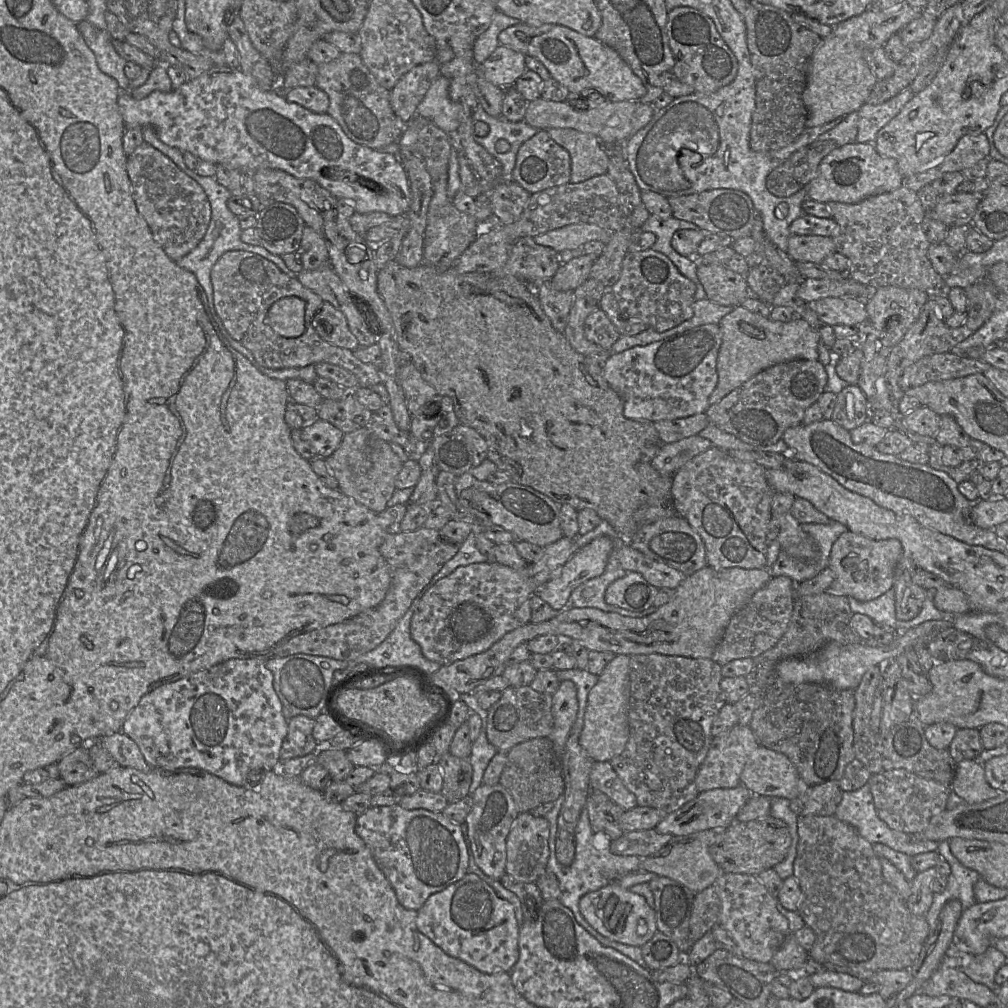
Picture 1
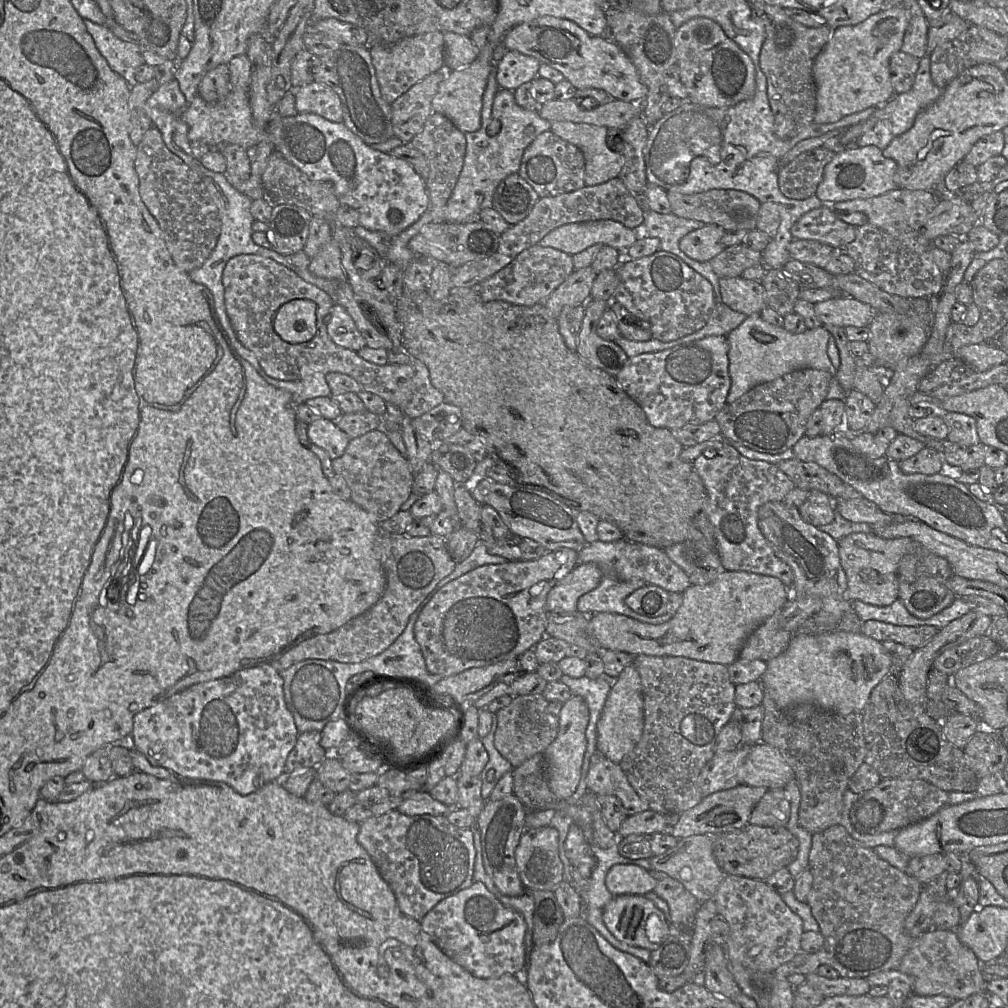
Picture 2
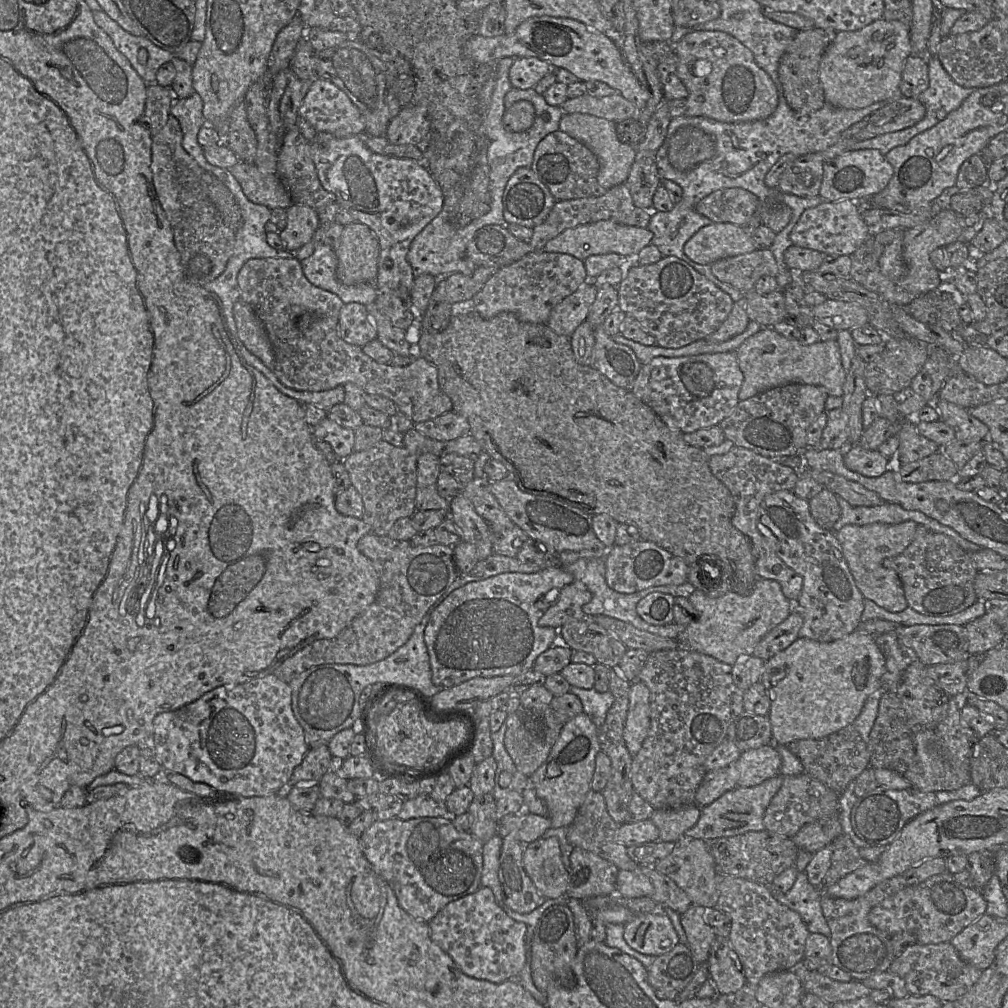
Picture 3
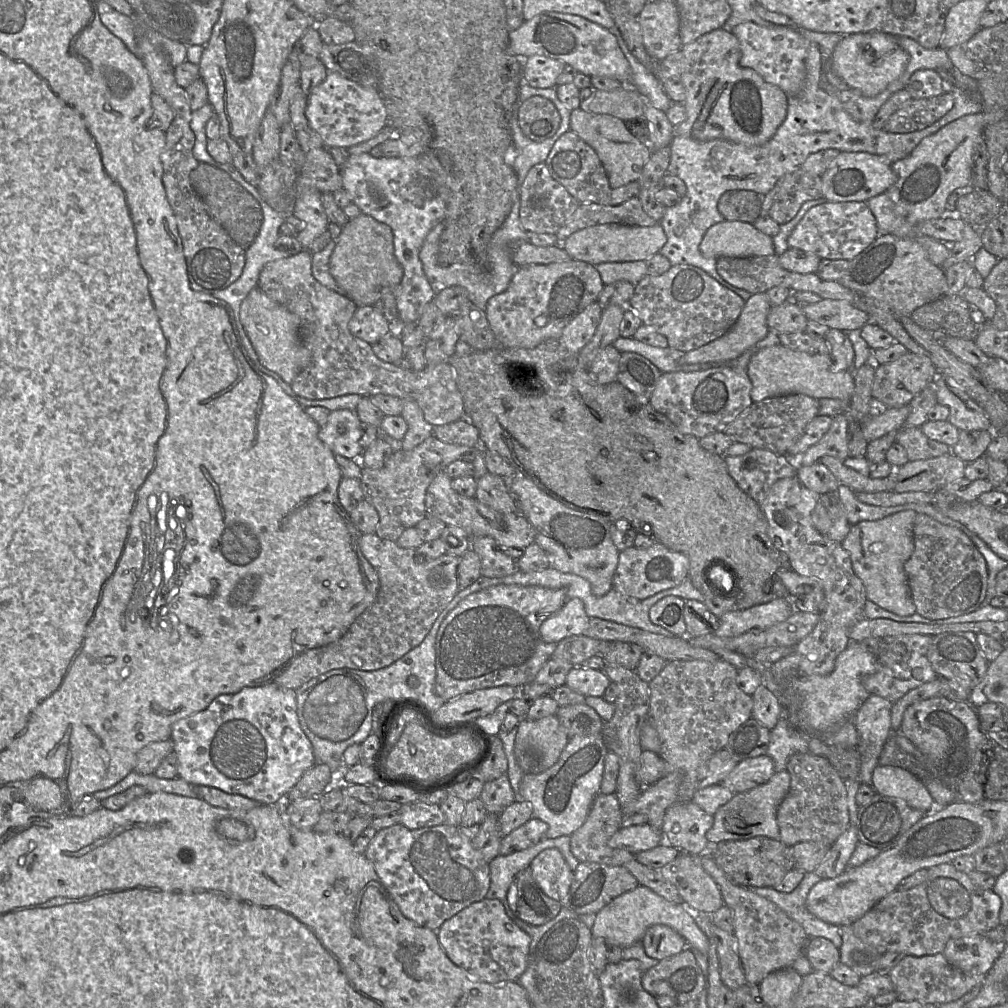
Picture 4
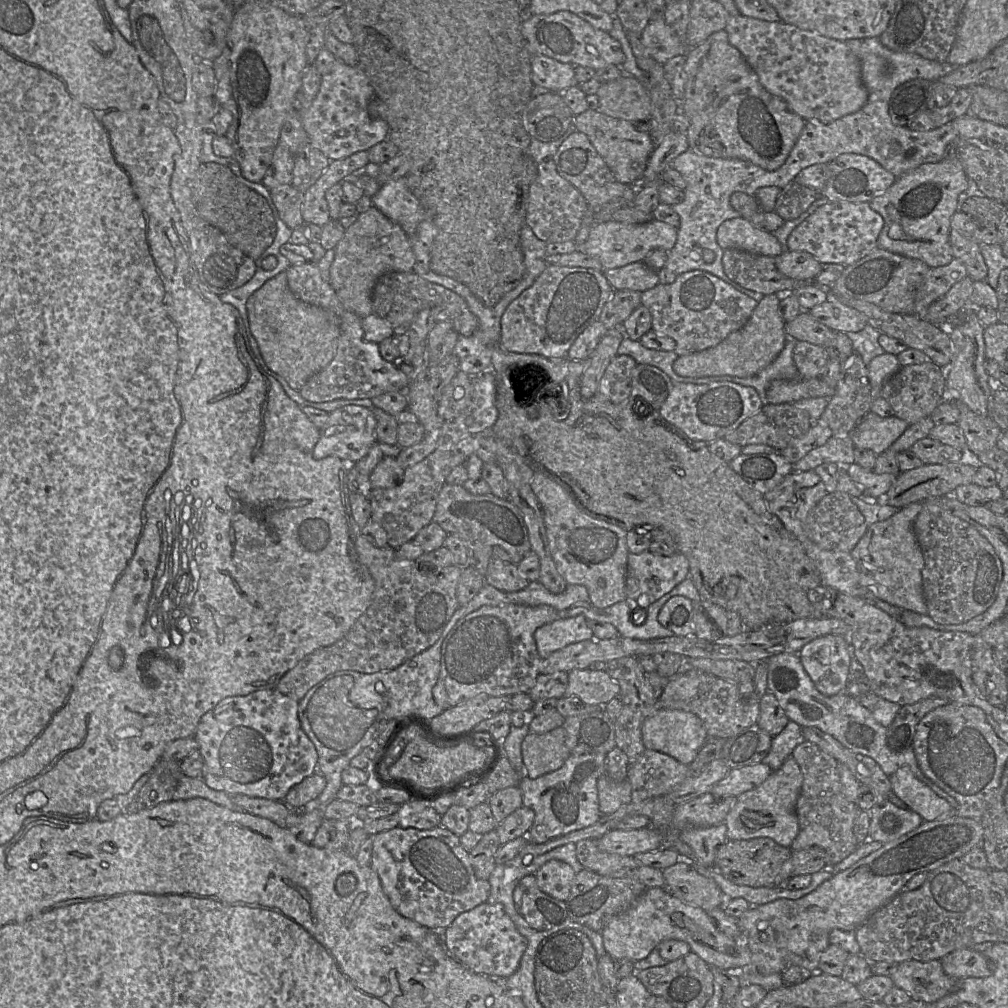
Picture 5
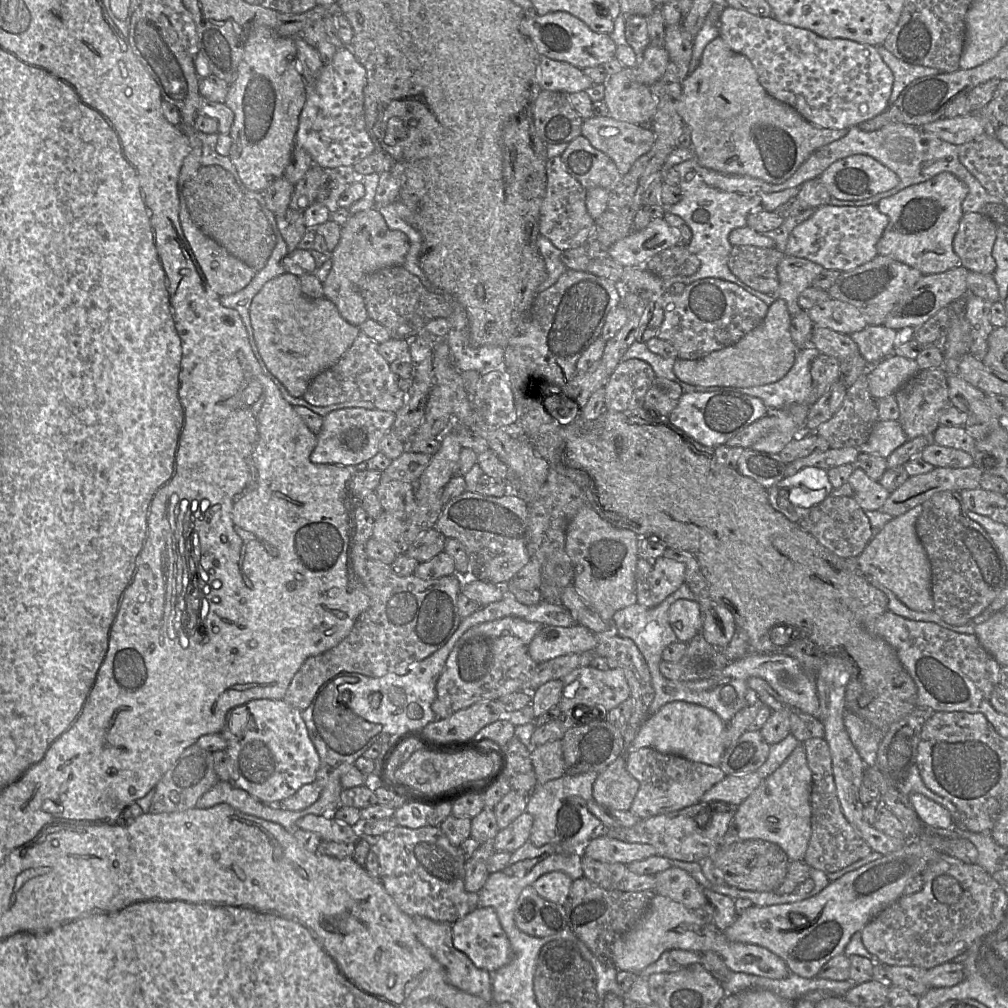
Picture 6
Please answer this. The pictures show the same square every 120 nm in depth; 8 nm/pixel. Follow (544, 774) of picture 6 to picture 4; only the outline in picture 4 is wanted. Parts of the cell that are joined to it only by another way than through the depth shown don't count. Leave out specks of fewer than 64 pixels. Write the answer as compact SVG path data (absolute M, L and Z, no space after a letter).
M555 715L539 720L520 718L514 754L524 774L540 773L553 766L569 736Z

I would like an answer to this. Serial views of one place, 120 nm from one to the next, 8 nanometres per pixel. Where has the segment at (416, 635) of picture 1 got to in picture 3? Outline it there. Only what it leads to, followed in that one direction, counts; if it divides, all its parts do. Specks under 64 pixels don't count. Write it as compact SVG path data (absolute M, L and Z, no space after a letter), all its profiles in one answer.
M551 563L536 573L501 573L450 592L433 610L424 630L433 684L446 689L475 677L517 676L533 668L537 657L559 642L558 630L540 626L539 620L559 591L574 580L560 565Z

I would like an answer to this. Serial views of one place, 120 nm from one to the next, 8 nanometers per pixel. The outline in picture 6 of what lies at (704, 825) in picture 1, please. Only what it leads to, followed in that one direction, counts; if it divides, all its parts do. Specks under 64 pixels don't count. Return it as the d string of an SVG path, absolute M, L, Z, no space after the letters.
M799 744L787 759L748 796L733 808L734 838L764 840L777 844L790 861L804 860L811 837L812 773L803 745Z

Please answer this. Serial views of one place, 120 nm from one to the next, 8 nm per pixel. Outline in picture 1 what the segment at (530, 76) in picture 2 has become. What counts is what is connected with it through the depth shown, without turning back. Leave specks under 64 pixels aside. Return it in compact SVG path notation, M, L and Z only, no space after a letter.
M502 45L479 68L487 81L502 89L513 87L516 80L527 70L525 55Z

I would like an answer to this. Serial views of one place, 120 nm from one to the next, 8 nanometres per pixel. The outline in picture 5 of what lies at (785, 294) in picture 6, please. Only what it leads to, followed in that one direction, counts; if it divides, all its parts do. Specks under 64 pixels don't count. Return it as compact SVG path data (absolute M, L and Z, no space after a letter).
M786 251L775 257L780 273L797 282L813 283L821 271L821 263L811 254L802 251Z

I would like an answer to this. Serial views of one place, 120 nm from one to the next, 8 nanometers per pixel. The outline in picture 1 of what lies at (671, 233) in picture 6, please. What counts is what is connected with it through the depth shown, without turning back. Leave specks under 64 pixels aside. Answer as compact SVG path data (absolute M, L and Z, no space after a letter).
M571 224L533 238L537 245L546 246L557 252L573 250L589 241L601 241L606 244L612 232L596 224Z

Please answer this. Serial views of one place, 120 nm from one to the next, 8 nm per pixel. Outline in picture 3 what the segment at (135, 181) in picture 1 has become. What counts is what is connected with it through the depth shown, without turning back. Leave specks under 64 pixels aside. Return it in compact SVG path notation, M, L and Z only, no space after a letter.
M169 114L165 126L152 137L151 171L158 200L173 231L186 280L201 286L212 282L225 270L233 254L235 232L223 222L201 184L203 169L182 146L183 132L177 118Z

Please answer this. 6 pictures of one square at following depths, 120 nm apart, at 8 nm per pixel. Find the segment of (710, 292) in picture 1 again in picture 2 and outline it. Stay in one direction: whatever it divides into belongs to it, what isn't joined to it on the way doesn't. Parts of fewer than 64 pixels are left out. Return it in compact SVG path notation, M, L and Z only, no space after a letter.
M743 277L719 279L722 302L731 310L746 316L760 315L767 307L766 293L759 281Z

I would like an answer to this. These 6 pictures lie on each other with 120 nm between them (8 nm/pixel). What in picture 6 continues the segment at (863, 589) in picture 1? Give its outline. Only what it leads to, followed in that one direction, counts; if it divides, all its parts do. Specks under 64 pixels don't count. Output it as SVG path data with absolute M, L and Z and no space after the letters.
M917 505L887 522L857 557L858 571L866 577L874 578L892 591L909 609L917 612L932 612L934 603L931 593L930 562L915 530L921 512L922 506Z

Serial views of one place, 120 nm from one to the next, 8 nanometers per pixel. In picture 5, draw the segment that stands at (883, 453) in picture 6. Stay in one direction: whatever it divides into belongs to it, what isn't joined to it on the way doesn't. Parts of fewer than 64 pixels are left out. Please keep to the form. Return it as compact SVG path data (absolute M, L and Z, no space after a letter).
M870 411L850 432L850 438L855 447L868 449L879 455L904 433L908 425L895 415L880 417Z

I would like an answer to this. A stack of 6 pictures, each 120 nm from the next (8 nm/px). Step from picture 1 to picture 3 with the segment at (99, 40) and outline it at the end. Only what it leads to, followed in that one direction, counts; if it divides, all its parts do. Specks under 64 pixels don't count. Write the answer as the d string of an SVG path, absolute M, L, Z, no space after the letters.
M103 10L93 12L93 19L147 84L154 83L157 70L175 57L173 53L157 47L146 37L125 31Z

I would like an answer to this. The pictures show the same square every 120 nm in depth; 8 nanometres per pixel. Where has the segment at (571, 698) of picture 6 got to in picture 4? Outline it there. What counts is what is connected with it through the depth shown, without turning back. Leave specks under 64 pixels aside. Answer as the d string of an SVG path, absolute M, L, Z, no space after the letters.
M574 666L567 674L566 685L585 696L602 697L611 683L603 670Z

